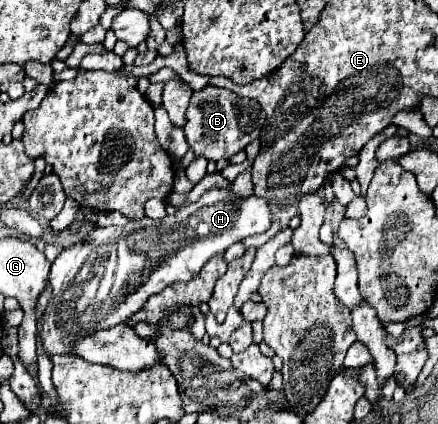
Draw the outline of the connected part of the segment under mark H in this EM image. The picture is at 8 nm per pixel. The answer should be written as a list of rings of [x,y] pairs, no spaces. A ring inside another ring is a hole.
[[[208,190],[202,194],[198,202],[182,210],[176,210],[172,214],[166,214],[160,220],[142,218],[142,220],[130,220],[126,226],[108,226],[88,232],[78,244],[72,244],[70,248],[62,250],[60,256],[52,262],[52,270],[48,278],[52,286],[52,296],[42,314],[42,330],[40,330],[44,354],[48,358],[56,354],[70,354],[74,344],[86,336],[92,336],[92,332],[124,324],[130,316],[134,316],[142,308],[142,304],[146,304],[146,300],[152,294],[158,294],[160,290],[164,290],[174,282],[192,280],[210,258],[224,254],[224,250],[234,242],[266,232],[270,228],[270,218],[272,214],[264,200],[258,200],[254,196],[250,200],[234,200],[234,194],[230,190]],[[130,240],[148,240],[148,252],[140,252],[138,248],[132,248]]]

